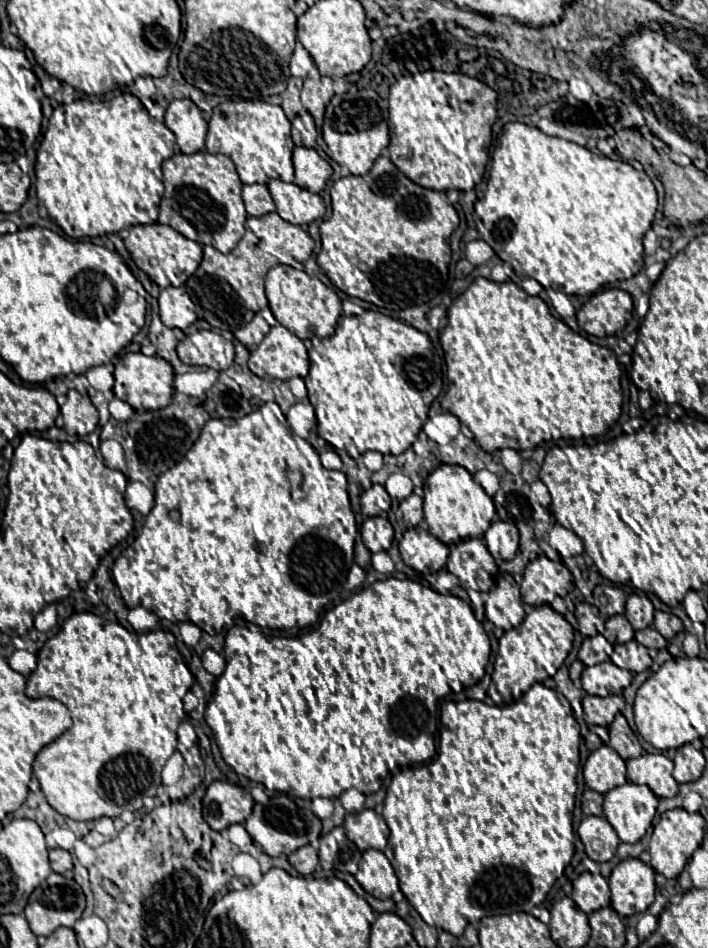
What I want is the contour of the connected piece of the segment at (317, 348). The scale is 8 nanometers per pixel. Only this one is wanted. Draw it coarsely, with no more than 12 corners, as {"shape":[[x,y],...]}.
{"shape":[[343,315],[309,349],[317,432],[409,449],[441,393],[427,333]]}

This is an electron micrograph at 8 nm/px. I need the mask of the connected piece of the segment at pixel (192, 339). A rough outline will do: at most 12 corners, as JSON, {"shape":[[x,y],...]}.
{"shape":[[203,329],[179,341],[185,365],[225,371],[233,343]]}

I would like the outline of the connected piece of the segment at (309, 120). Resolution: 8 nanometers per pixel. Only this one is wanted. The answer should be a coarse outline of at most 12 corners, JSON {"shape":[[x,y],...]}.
{"shape":[[307,111],[291,117],[295,145],[319,149],[319,135]]}

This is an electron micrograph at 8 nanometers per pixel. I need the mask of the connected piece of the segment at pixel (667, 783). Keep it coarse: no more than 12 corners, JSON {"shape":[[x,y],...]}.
{"shape":[[661,753],[627,759],[627,781],[675,797],[673,761]]}

